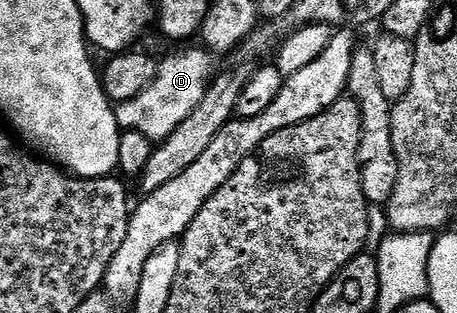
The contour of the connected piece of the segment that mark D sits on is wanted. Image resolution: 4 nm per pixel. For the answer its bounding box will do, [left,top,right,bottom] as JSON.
[115,48,213,142]

